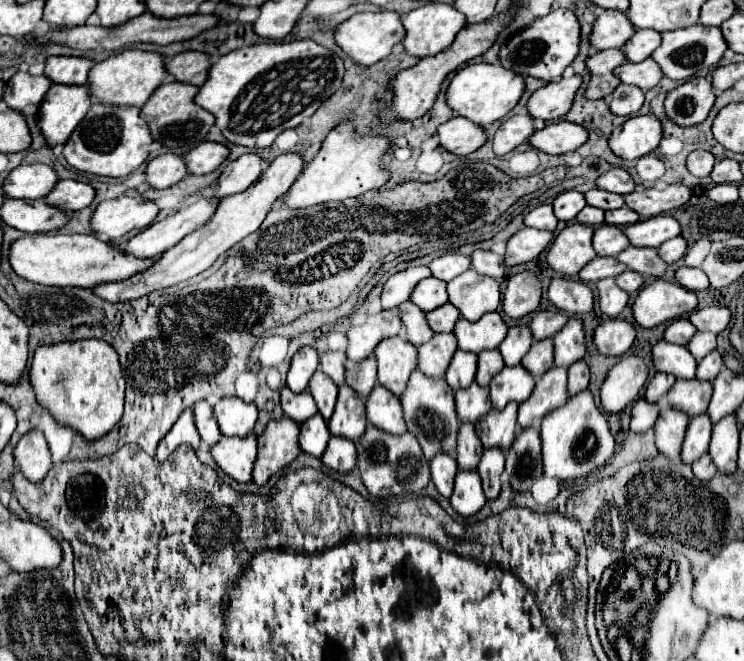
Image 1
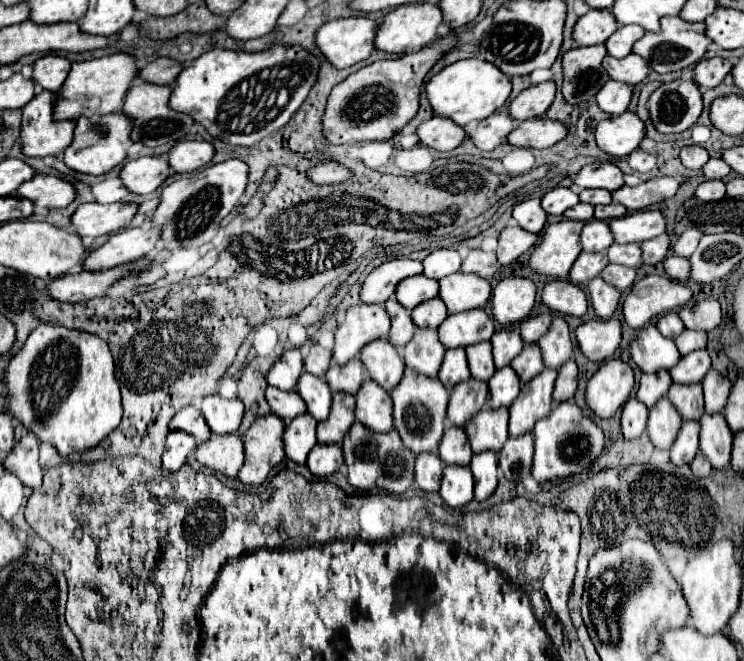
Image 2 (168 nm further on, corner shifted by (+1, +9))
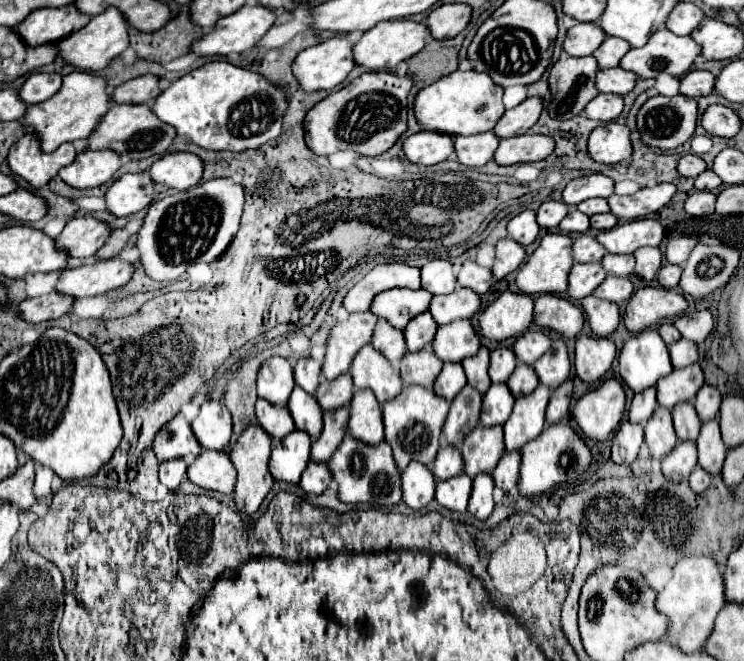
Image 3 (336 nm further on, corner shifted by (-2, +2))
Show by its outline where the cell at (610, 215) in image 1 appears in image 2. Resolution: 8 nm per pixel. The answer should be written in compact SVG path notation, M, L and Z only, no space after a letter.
M613 202L607 206L595 206L595 218L597 220L613 220L613 218L621 218L627 214L627 208Z

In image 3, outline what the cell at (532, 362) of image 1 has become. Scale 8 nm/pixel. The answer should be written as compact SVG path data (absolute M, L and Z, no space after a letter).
M516 365L514 373L508 377L506 381L510 393L518 399L518 397L524 397L528 393L532 393L536 387L538 387L538 381L536 381L536 373L530 365Z

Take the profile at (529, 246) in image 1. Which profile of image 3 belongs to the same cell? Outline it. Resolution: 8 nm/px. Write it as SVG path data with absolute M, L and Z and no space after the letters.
M510 237L500 239L496 243L496 261L494 261L494 267L492 267L494 279L502 279L508 273L516 271L520 267L520 263L524 261L524 257L526 257L526 251L520 243L512 241Z

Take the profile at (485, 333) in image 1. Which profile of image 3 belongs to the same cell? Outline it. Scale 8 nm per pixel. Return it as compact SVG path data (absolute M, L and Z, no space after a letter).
M468 319L438 327L436 337L432 341L432 351L444 363L460 363L464 357L476 355L476 349L480 349L480 337L476 335Z

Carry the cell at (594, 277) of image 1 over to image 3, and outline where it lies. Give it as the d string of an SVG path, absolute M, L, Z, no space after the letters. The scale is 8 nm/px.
M574 263L568 275L568 295L572 299L588 297L602 281L606 273L598 263Z

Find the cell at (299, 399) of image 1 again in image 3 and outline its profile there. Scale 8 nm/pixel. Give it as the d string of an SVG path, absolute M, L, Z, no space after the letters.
M256 401L256 421L276 443L282 441L288 433L294 431L292 417L288 417L288 409L282 405L268 405L268 401Z

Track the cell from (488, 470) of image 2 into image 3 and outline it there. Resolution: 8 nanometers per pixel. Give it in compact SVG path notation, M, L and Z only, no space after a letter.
M480 475L474 479L472 483L472 495L470 495L470 505L468 505L468 513L474 515L476 519L484 521L490 517L492 509L494 509L494 501L492 501L492 477L490 475Z

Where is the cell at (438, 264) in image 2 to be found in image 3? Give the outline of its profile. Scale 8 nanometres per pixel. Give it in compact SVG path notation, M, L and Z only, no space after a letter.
M434 259L420 269L422 289L432 295L448 295L456 289L456 277L452 273L452 265L444 259Z

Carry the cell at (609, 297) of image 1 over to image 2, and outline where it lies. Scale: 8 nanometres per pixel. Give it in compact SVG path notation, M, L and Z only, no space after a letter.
M597 276L589 282L589 294L591 294L591 302L593 302L597 316L603 320L611 318L613 312L617 310L621 292L617 288L613 288L611 284L607 284L601 276Z

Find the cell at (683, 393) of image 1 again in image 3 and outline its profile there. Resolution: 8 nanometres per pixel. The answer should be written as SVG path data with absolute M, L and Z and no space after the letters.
M692 403L676 405L676 409L672 409L672 417L674 417L674 429L678 435L678 441L696 441L702 423L696 417Z

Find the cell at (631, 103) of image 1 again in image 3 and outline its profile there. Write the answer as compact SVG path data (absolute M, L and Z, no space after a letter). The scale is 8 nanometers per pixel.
M596 95L584 109L586 117L588 119L594 119L594 121L612 121L616 119L624 109L624 101L620 95Z

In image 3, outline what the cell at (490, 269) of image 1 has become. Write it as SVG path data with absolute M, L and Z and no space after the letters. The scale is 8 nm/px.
M466 261L458 273L458 285L468 287L478 295L488 291L490 279L492 279L492 271L488 267L474 263L474 261Z

